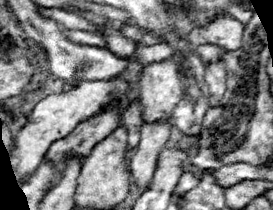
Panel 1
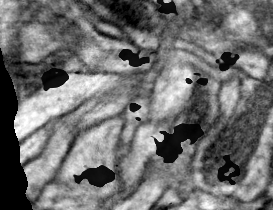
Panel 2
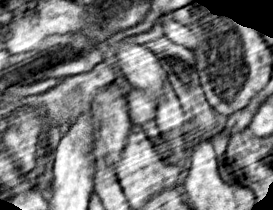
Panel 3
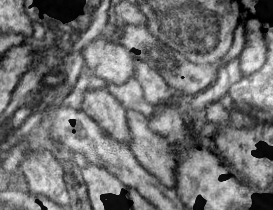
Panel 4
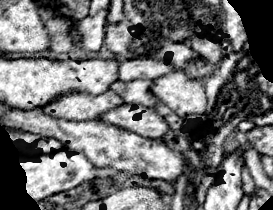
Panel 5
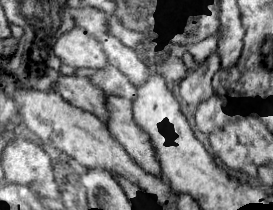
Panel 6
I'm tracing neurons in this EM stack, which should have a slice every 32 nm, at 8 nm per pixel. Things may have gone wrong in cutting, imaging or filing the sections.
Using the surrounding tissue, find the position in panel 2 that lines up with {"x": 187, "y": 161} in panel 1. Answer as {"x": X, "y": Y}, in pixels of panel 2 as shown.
{"x": 177, "y": 177}

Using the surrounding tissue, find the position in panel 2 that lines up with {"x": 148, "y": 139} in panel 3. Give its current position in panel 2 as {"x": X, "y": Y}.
{"x": 122, "y": 131}

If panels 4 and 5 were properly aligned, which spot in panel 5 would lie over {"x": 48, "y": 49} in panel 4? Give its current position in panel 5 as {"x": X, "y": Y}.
{"x": 223, "y": 130}

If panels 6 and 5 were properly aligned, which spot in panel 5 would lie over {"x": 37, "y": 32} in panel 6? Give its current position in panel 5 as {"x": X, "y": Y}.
{"x": 230, "y": 114}

